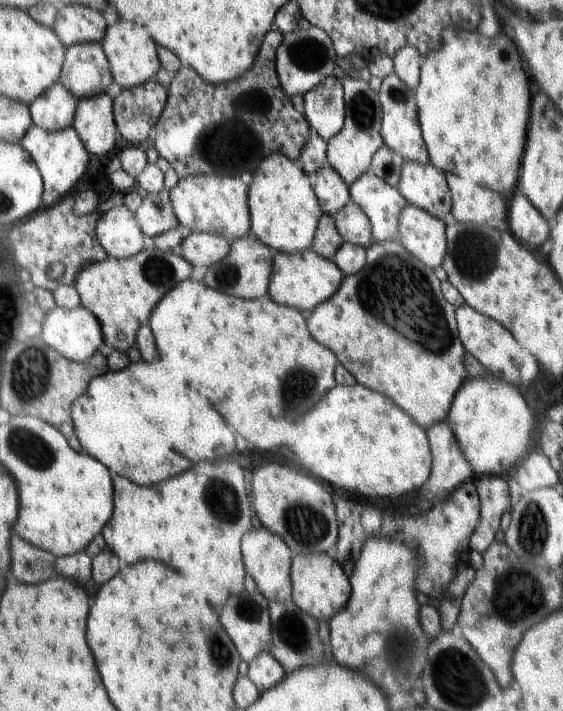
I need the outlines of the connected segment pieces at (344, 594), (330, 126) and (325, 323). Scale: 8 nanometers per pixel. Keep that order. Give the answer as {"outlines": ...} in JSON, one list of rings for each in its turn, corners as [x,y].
{"outlines":[[[[326,553],[293,555],[290,578],[292,602],[318,622],[329,621],[334,614],[340,612],[352,594],[350,581],[342,567]]],[[[336,76],[324,78],[316,88],[304,94],[304,116],[324,142],[336,136],[344,126],[344,89]]],[[[399,239],[373,242],[366,249],[366,266],[358,272],[358,274],[351,274],[350,276],[343,277],[340,288],[336,291],[334,296],[328,298],[319,304],[306,315],[307,327],[312,335],[312,338],[331,350],[334,356],[339,360],[339,363],[354,375],[356,382],[360,386],[365,386],[374,390],[374,392],[380,392],[384,394],[386,398],[390,398],[392,402],[399,404],[415,421],[420,428],[428,430],[432,428],[434,424],[440,424],[440,421],[447,420],[447,416],[452,406],[452,401],[456,392],[462,383],[469,377],[464,368],[464,358],[466,350],[460,340],[459,332],[457,329],[457,322],[455,319],[455,306],[452,306],[449,302],[446,302],[446,298],[442,296],[440,292],[440,282],[436,278],[436,274],[426,268],[423,262],[420,262],[415,256],[412,256]]]]}

